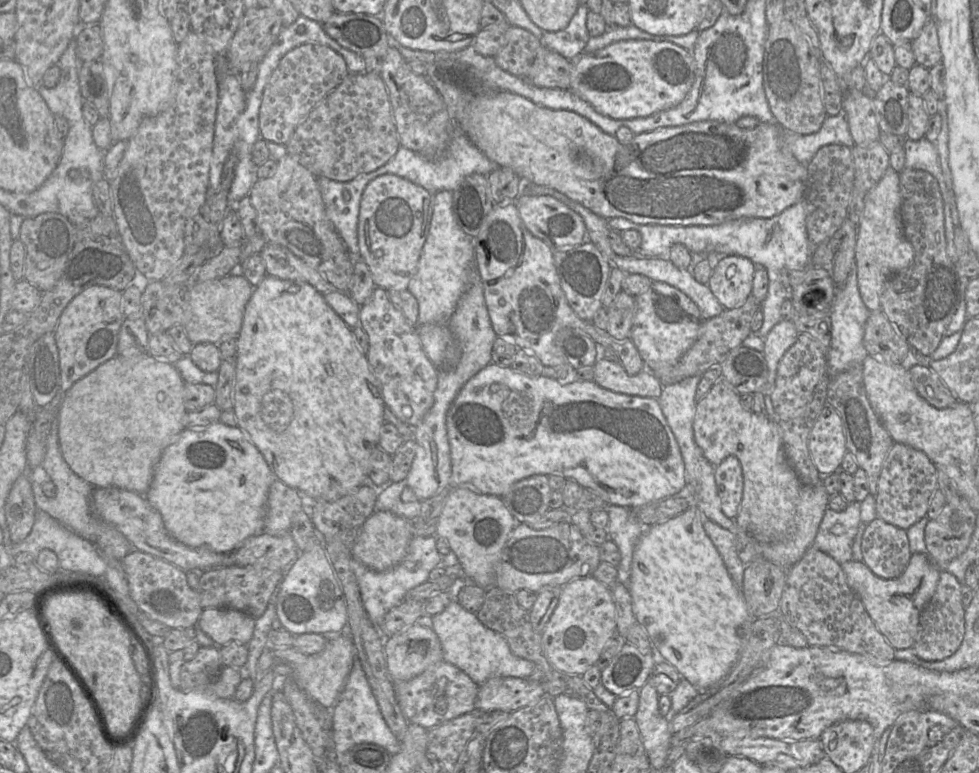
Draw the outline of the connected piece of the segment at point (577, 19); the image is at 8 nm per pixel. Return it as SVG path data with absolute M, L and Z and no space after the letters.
M580 4L565 29L557 32L543 32L540 38L542 45L568 60L575 60L583 53L590 39L586 27L588 12L588 6Z

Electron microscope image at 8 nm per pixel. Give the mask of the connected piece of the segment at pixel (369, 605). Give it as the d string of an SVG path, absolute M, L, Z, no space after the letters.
M414 536L409 544L409 557L397 566L376 572L368 569L352 558L351 568L356 577L361 601L369 620L378 627L385 615L394 607L407 599L408 592L427 581L429 573L435 567L441 566L442 557L436 548L436 536Z

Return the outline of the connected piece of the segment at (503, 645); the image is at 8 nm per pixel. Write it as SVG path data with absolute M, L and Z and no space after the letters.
M454 592L448 606L432 616L432 630L440 640L443 660L462 670L478 685L493 677L527 678L535 668L534 662L511 652L504 636L483 625L476 614L465 610L454 599Z

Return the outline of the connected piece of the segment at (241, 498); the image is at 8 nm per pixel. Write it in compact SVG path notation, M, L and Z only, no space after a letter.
M218 422L204 430L184 429L180 432L162 452L145 497L161 514L165 528L176 540L189 547L206 546L217 553L228 554L248 537L263 532L268 492L274 479L266 460L249 436L238 426Z

